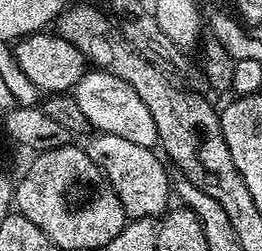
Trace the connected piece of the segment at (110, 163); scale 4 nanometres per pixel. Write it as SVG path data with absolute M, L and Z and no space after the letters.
M106 132L93 134L89 141L84 141L83 147L93 165L108 180L113 193L125 208L126 217L157 218L166 211L170 203L169 196L171 200L171 180L169 184L169 172L165 169L166 161L160 155L157 157L153 148L135 146L135 142L119 138L119 134Z

